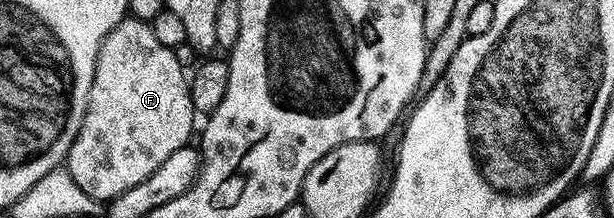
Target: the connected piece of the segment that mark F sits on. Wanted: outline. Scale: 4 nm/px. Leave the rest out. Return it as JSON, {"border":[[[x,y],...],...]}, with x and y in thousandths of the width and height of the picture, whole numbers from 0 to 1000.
{"border":[[[204,78],[169,174],[156,252],[137,550],[127,628],[111,688],[107,761],[114,812],[121,812],[130,862],[158,922],[181,922],[205,885],[205,867],[218,867],[225,830],[238,830],[238,812],[244,812],[244,794],[251,794],[283,683],[308,670],[316,550],[308,376],[303,312],[290,280],[285,229],[261,202],[236,92]]]}

